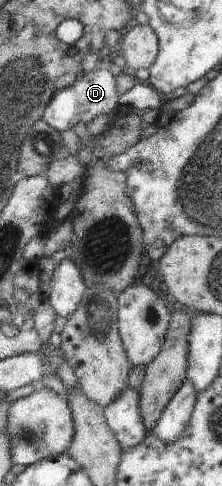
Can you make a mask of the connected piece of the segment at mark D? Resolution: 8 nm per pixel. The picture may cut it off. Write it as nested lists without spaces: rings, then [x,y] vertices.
[[[102,64],[94,71],[82,73],[73,86],[56,92],[47,103],[43,120],[56,131],[62,132],[74,128],[80,121],[88,125],[95,117],[114,111],[119,104],[115,76]]]

